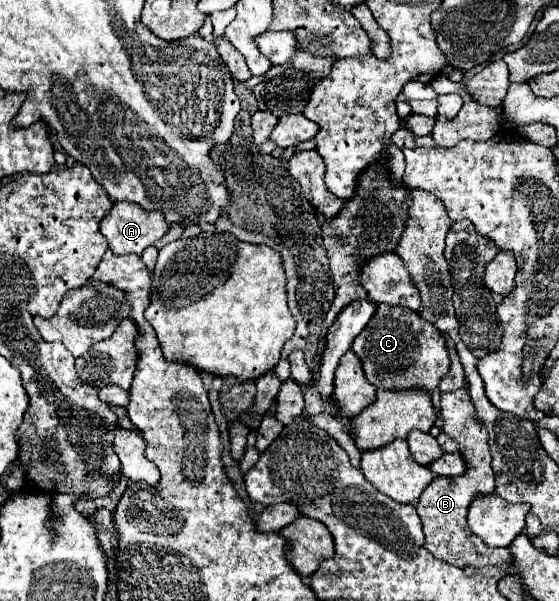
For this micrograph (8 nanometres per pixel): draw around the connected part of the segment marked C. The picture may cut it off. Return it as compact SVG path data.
M379 304L373 320L363 328L363 332L355 338L351 350L357 354L357 358L363 364L365 378L377 388L377 390L425 390L433 392L441 378L449 372L449 354L445 346L445 338L437 334L437 328L429 322L425 322L417 312L399 308L399 306L385 306Z

